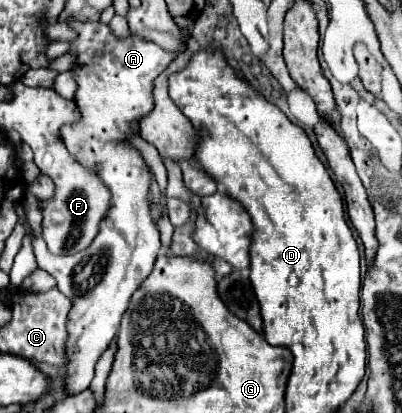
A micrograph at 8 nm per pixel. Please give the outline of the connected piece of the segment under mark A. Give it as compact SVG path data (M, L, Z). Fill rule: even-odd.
M70 17L66 23L76 31L68 53L74 55L70 73L78 85L74 103L80 111L80 119L64 125L60 135L76 161L86 169L96 171L102 183L110 189L112 199L110 211L100 221L100 231L88 249L72 257L52 255L41 236L33 238L33 249L38 267L48 271L56 279L58 289L74 301L68 325L70 337L66 343L66 349L70 349L66 381L70 393L80 393L88 389L98 357L118 333L120 317L126 311L132 293L152 271L162 247L148 201L150 171L128 137L136 135L130 125L138 123L154 109L154 79L170 65L170 61L188 49L188 43L168 53L136 33L116 37L102 21L76 21Z

